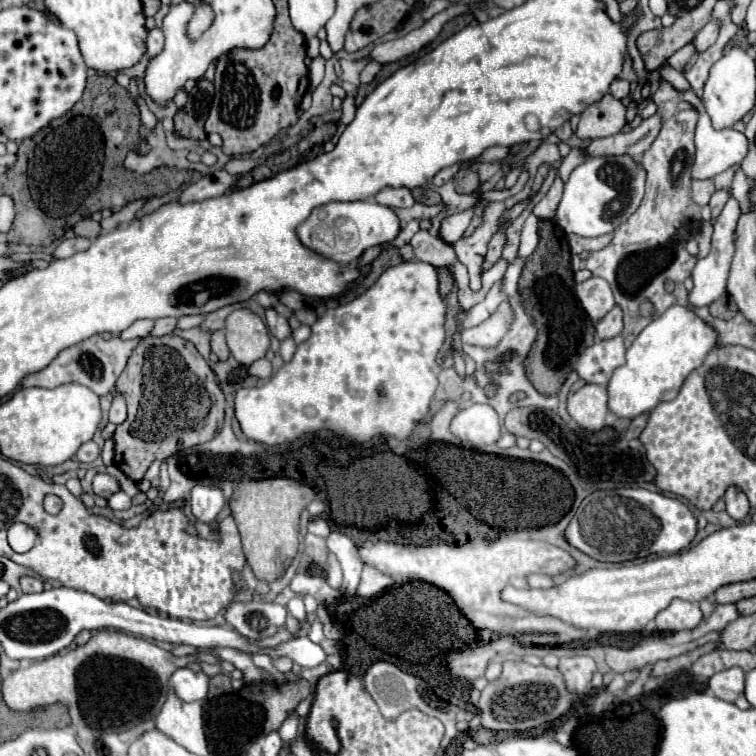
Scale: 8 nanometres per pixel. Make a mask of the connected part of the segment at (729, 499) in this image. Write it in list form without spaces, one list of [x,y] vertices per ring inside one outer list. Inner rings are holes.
[[[730,487],[730,489],[726,491],[726,495],[724,495],[724,501],[726,501],[726,511],[728,511],[728,515],[730,515],[732,519],[744,521],[744,519],[748,517],[750,505],[748,505],[746,495],[744,495],[740,489]]]

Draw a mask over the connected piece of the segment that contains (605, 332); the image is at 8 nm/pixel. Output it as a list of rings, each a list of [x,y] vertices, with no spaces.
[[[618,305],[612,307],[612,311],[608,311],[608,315],[604,315],[598,323],[596,323],[596,335],[600,339],[610,339],[616,337],[622,331],[622,317],[624,313],[620,311]]]

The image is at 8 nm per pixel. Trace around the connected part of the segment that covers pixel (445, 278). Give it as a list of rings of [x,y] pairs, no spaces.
[[[438,269],[438,273],[440,273],[440,293],[442,293],[442,297],[448,297],[450,291],[452,291],[454,279],[446,269]]]

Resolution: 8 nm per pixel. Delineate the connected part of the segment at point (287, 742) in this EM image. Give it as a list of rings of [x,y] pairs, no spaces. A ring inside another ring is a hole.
[[[292,713],[280,727],[280,737],[284,739],[284,749],[288,749],[292,745],[292,739],[296,739],[296,733],[298,733],[298,717],[296,717],[296,713]]]

